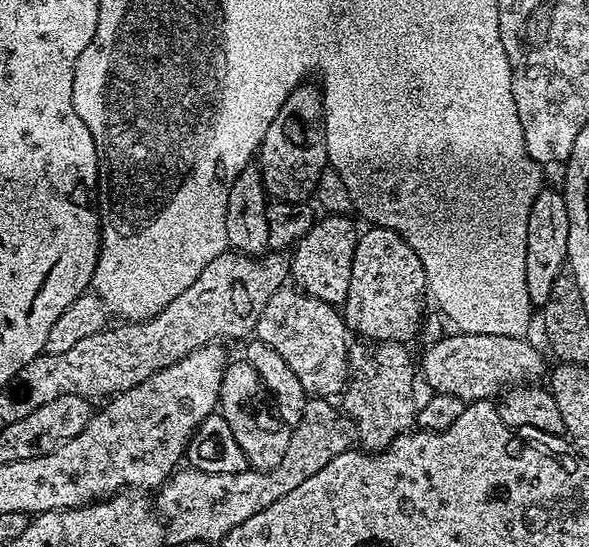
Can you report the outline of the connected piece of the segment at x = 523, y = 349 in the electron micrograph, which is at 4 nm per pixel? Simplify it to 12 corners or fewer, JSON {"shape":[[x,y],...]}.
{"shape":[[446,333],[420,357],[429,390],[490,401],[546,363],[517,335]]}

